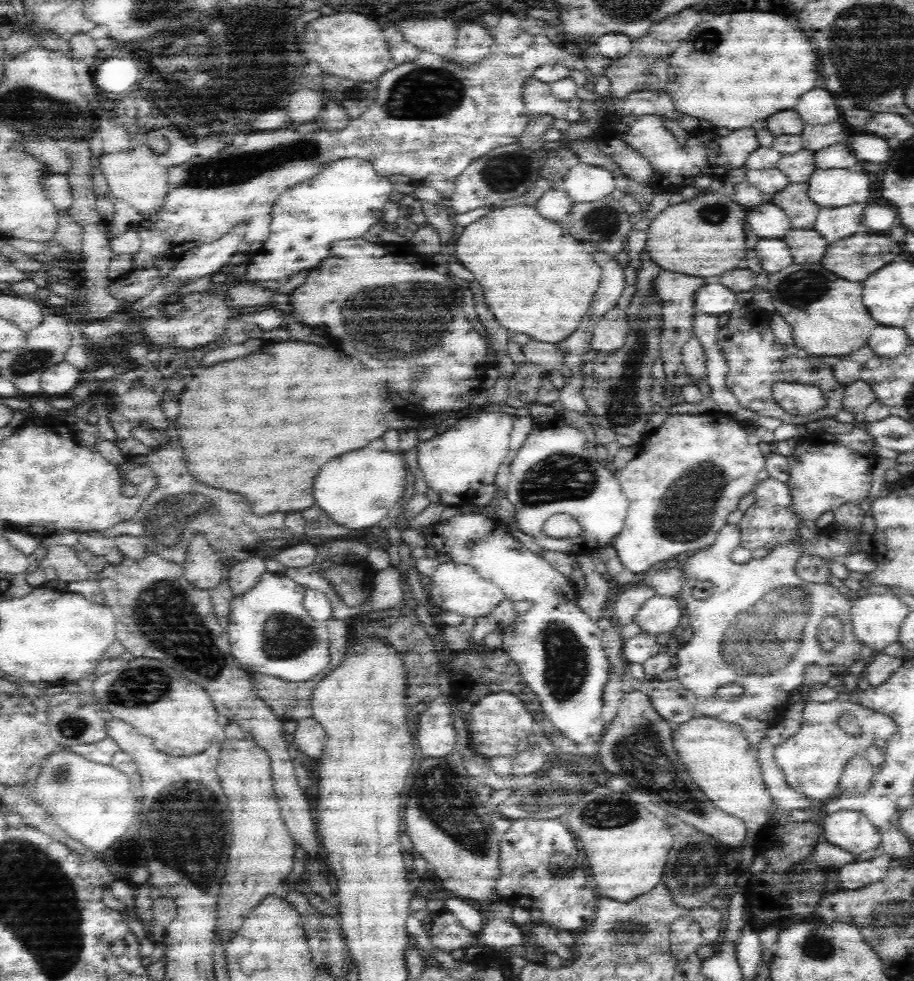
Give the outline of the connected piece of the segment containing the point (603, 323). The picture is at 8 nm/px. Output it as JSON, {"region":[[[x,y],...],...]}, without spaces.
{"region":[[[617,307],[608,310],[598,322],[593,330],[590,350],[600,353],[610,353],[622,348],[628,334],[628,321],[625,310]]]}

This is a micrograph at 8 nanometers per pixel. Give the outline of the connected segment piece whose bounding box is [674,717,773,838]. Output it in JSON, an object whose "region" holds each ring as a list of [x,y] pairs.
{"region":[[[694,717],[674,732],[674,748],[694,784],[720,808],[744,821],[748,838],[764,828],[772,798],[764,786],[757,748],[751,745],[740,726],[717,718]]]}

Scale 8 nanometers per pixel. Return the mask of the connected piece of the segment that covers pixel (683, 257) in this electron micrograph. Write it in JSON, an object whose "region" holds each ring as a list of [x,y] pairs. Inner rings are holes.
{"region":[[[718,192],[670,204],[651,220],[646,230],[646,253],[663,271],[682,272],[700,278],[722,276],[728,270],[746,268],[744,218],[745,208],[731,196]]]}

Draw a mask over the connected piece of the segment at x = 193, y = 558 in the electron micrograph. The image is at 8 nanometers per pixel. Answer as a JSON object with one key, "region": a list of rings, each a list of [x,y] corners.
{"region":[[[204,536],[190,539],[183,569],[190,584],[202,590],[215,589],[226,576],[220,557]]]}

